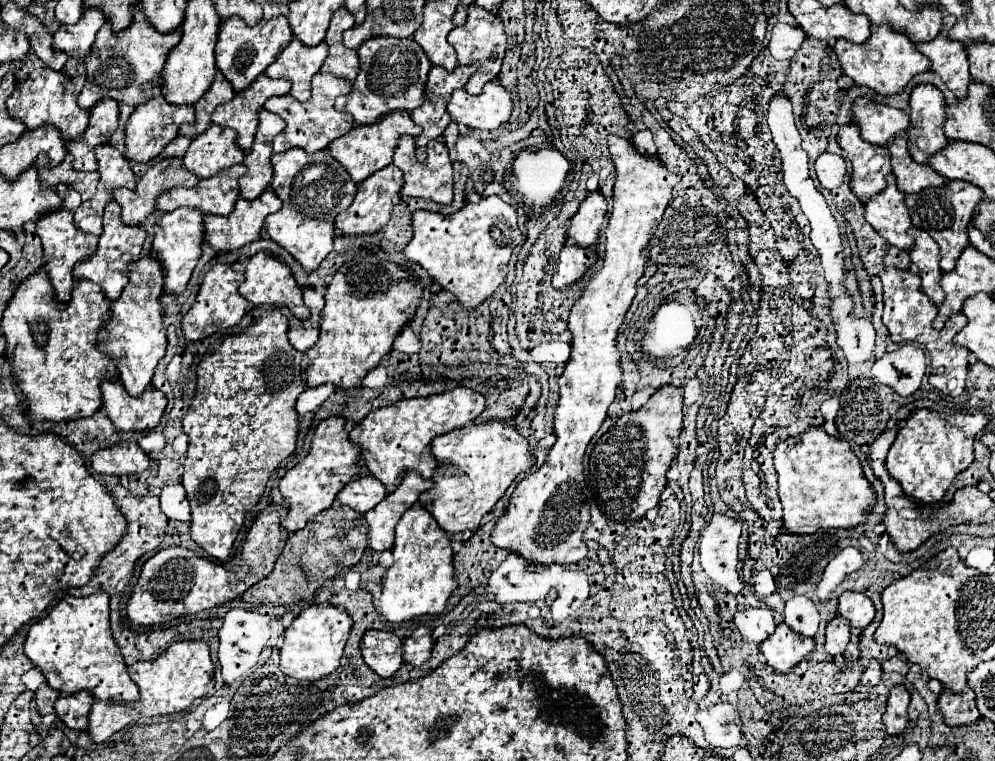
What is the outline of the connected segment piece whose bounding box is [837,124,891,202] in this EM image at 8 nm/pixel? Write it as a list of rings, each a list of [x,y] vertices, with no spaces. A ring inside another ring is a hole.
[[[847,124],[839,130],[837,144],[851,160],[851,190],[857,194],[857,198],[865,202],[877,192],[883,192],[885,176],[891,172],[889,150],[885,146],[873,146],[865,142],[855,124]]]

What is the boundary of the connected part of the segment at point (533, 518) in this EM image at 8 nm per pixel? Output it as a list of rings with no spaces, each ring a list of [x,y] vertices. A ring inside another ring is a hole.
[[[609,136],[609,152],[611,160],[617,172],[615,186],[613,186],[613,210],[607,224],[607,254],[603,260],[603,268],[591,276],[589,286],[583,290],[583,296],[575,302],[571,316],[569,316],[569,330],[573,334],[571,342],[571,358],[565,366],[565,372],[559,378],[559,404],[555,410],[555,436],[557,442],[553,444],[547,462],[533,474],[529,474],[525,480],[521,480],[509,500],[507,512],[497,520],[491,532],[491,542],[497,548],[511,550],[525,558],[527,562],[535,562],[541,566],[549,564],[571,564],[579,562],[587,556],[589,548],[583,540],[583,532],[589,526],[589,504],[585,498],[585,476],[583,476],[583,454],[595,432],[601,428],[609,404],[615,400],[617,386],[621,384],[621,366],[619,366],[619,350],[617,350],[617,332],[623,324],[623,318],[635,298],[635,282],[645,272],[647,262],[647,248],[649,240],[653,236],[653,230],[657,228],[667,202],[671,198],[671,188],[681,180],[681,172],[669,172],[667,166],[661,160],[653,160],[647,154],[641,154],[631,140]]]

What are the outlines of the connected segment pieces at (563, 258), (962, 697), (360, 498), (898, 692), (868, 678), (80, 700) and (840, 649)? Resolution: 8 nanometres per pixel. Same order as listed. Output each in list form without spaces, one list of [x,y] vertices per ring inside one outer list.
[[[575,244],[565,246],[557,258],[557,268],[553,272],[553,286],[565,290],[585,276],[585,272],[597,262],[591,248],[579,248]]]
[[[943,690],[939,696],[939,710],[941,710],[947,726],[961,726],[961,724],[969,724],[969,722],[979,720],[979,710],[975,706],[975,694],[971,690],[965,690],[959,694],[955,694],[951,690]]]
[[[363,476],[363,478],[355,478],[353,482],[345,484],[345,488],[337,494],[337,500],[353,508],[355,512],[363,514],[375,508],[385,496],[387,496],[387,490],[377,478]]]
[[[893,686],[887,698],[887,708],[883,714],[883,724],[889,736],[901,734],[907,726],[907,706],[909,706],[909,690],[905,686]]]
[[[871,660],[871,662],[865,666],[863,674],[861,674],[861,684],[865,684],[865,686],[877,686],[879,680],[881,680],[881,676],[883,676],[881,664],[879,664],[877,660]]]
[[[81,690],[75,692],[71,696],[61,696],[55,702],[55,712],[57,716],[73,730],[85,730],[87,728],[87,720],[89,720],[89,710],[93,706],[93,692]]]
[[[835,616],[825,630],[825,650],[831,656],[843,654],[847,644],[849,644],[849,620],[845,620],[843,616]]]

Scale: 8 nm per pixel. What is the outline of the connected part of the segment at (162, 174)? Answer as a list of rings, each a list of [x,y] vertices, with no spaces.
[[[165,158],[149,166],[149,170],[141,176],[135,190],[115,188],[113,198],[123,208],[123,222],[125,224],[141,224],[153,210],[155,200],[161,192],[181,184],[181,186],[195,186],[199,178],[193,172],[187,172],[183,160]]]

